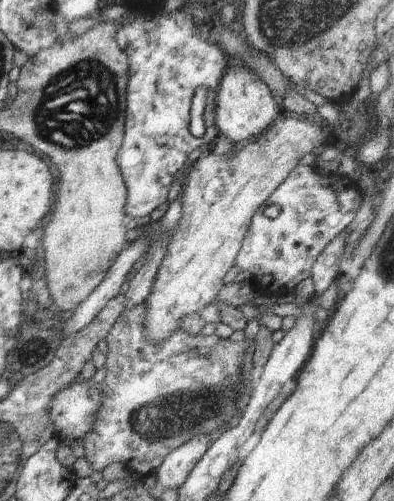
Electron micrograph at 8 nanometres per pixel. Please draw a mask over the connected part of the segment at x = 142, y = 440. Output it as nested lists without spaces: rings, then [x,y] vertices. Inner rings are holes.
[[[145,303],[125,309],[107,334],[109,351],[104,365],[105,377],[98,385],[102,404],[96,411],[92,430],[79,439],[83,442],[83,457],[92,471],[102,471],[110,463],[121,463],[139,478],[155,473],[165,457],[185,442],[225,427],[239,412],[235,404],[237,399],[248,389],[248,366],[242,363],[246,345],[215,334],[189,335],[182,329],[174,332],[165,343],[153,344],[144,333],[146,311]]]

